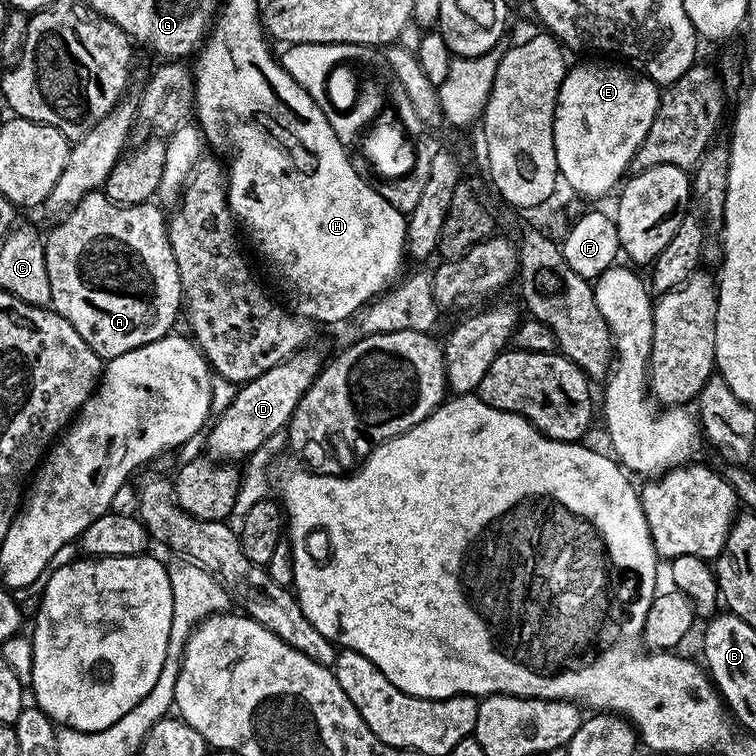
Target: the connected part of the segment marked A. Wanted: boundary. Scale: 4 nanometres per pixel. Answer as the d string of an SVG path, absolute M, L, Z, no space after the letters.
M97 190L86 194L63 219L53 224L56 225L43 237L51 307L82 334L90 350L110 361L138 346L161 340L175 329L172 327L176 324L176 315L182 312L182 289L178 262L174 262L174 250L170 248L166 212L159 203L124 207Z

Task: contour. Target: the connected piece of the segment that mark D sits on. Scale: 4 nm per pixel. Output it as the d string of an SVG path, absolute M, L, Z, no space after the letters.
M301 350L293 356L287 356L278 366L270 366L266 374L258 374L258 378L250 383L237 387L234 400L224 412L215 417L214 423L207 429L206 452L209 457L225 456L228 462L243 461L254 450L258 450L258 446L262 446L270 434L278 434L287 429L298 402L306 390L310 390L322 367L319 354L308 351Z

